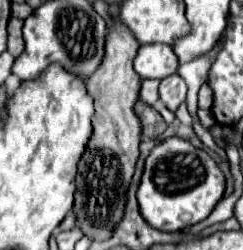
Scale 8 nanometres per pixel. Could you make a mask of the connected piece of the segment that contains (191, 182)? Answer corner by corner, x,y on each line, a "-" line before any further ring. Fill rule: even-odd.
165,138
145,160
141,184
137,188
137,202
143,220
163,232
179,232
205,220
215,204
223,198
225,176
217,162
203,150
195,148
183,138

